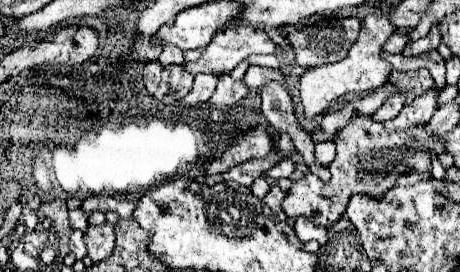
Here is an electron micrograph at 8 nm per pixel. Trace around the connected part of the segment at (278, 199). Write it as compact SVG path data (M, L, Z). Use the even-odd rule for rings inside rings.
M273 186L273 188L269 188L269 192L263 198L263 202L273 210L273 214L279 214L281 212L281 202L283 202L285 194L287 194L285 190L281 190L279 186Z

